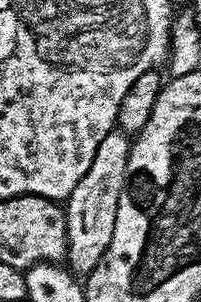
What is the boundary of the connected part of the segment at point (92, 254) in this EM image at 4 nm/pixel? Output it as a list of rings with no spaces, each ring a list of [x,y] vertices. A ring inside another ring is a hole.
[[[119,130],[108,132],[106,138],[98,142],[98,150],[94,150],[94,162],[90,162],[90,170],[86,170],[82,178],[78,178],[78,186],[74,186],[74,190],[63,205],[68,239],[66,264],[73,273],[92,272],[94,266],[98,266],[102,254],[106,254],[110,238],[114,238],[114,218],[118,218],[118,198],[122,198],[122,190],[128,177],[126,166],[129,151],[129,133]]]

